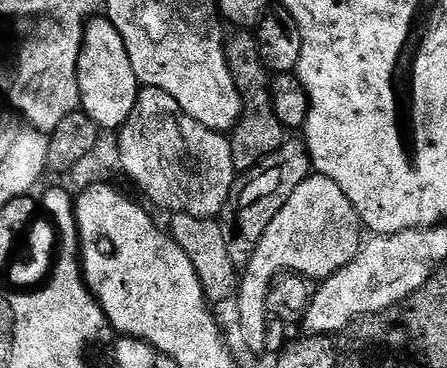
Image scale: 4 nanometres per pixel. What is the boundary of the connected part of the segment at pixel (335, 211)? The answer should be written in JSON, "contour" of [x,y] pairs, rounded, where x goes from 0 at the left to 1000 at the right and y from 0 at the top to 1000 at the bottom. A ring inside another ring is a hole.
{"contour":[[[698,470],[647,533],[638,565],[620,576],[611,609],[593,620],[593,636],[566,685],[566,704],[541,731],[526,799],[530,853],[546,935],[566,957],[593,957],[593,891],[600,783],[620,745],[635,739],[691,739],[705,761],[734,755],[799,696],[808,666],[803,579],[781,554],[781,533],[745,500],[725,473]]]}

